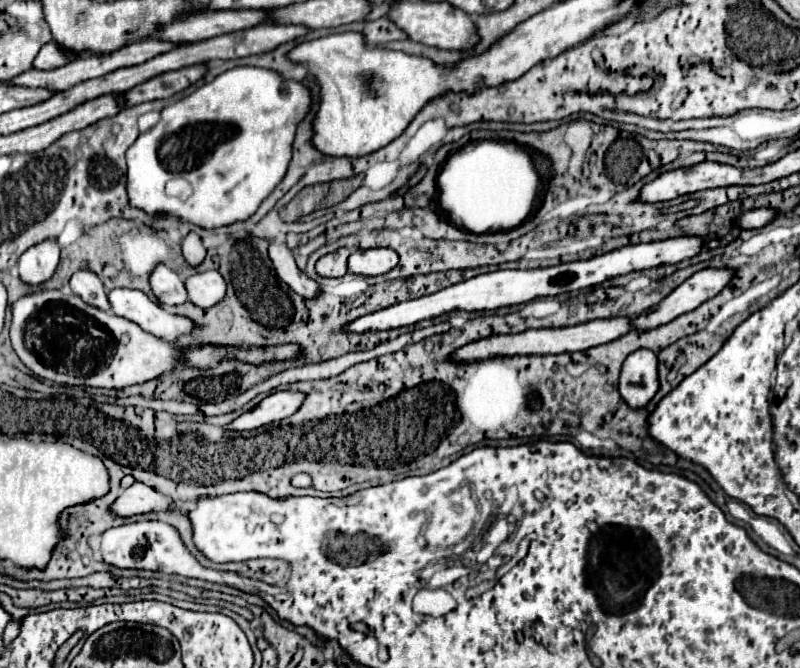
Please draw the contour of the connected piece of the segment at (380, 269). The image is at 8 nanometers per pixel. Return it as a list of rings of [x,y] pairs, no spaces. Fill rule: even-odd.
[[[358,249],[348,257],[348,273],[358,275],[384,275],[394,269],[398,263],[398,255],[392,249]]]

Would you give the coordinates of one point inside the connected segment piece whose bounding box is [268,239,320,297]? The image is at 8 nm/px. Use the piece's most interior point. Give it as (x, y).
(281, 256)

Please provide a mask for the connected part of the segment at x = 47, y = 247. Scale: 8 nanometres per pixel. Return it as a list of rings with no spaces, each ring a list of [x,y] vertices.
[[[44,239],[30,249],[26,249],[18,259],[18,269],[22,281],[30,285],[40,285],[52,277],[58,267],[60,247],[56,239]]]

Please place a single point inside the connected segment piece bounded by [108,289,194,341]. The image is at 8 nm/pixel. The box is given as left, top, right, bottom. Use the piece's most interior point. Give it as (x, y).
(134, 305)

